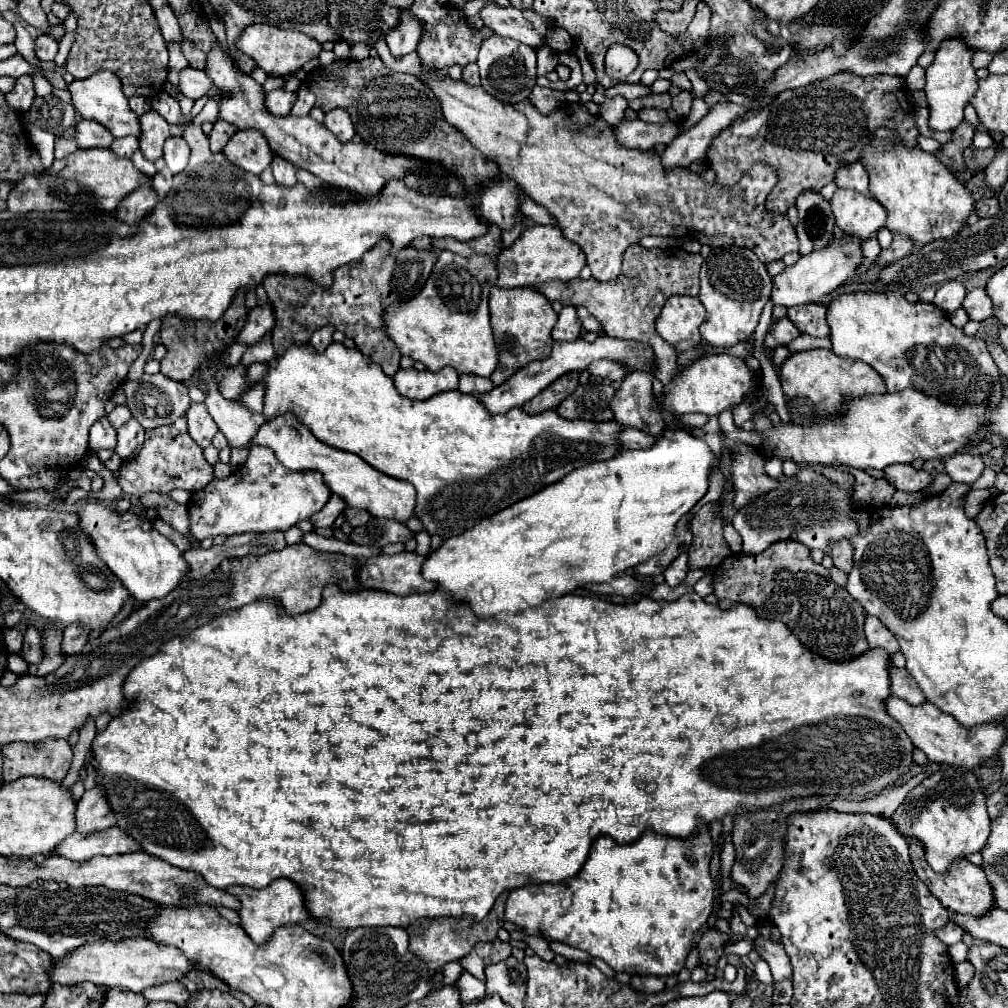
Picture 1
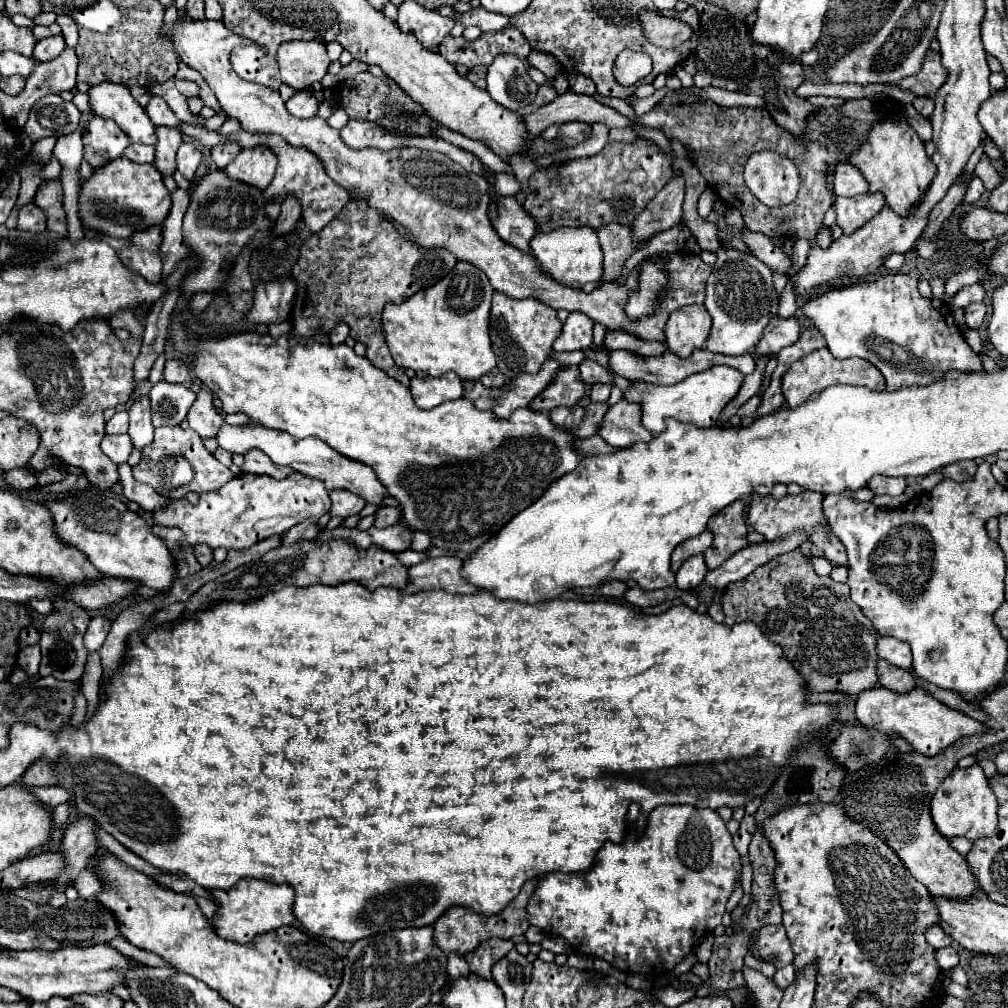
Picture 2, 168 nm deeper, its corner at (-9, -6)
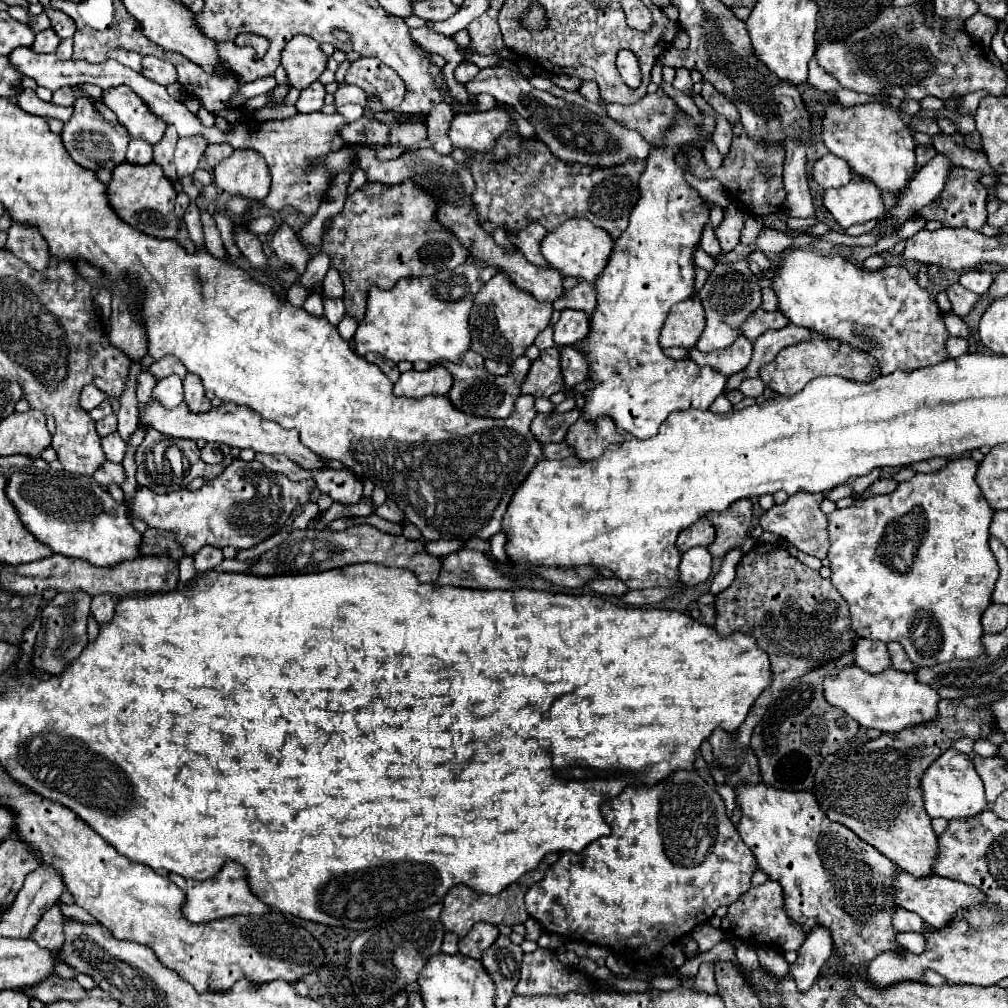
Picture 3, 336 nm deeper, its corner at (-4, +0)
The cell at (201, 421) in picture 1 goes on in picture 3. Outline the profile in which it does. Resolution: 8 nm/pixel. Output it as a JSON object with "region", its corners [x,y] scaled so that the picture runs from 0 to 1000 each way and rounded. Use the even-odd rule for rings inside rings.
{"region":[[[186,370],[186,374],[182,376],[182,384],[184,384],[184,400],[188,404],[188,408],[193,410],[205,410],[209,408],[209,398],[203,394],[203,386],[201,380],[195,372]]]}

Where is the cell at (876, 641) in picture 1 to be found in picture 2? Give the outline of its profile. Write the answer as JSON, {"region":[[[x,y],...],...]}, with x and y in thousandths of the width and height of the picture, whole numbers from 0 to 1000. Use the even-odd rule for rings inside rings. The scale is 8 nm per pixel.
{"region":[[[873,632],[869,648],[873,654],[879,654],[881,658],[885,658],[893,664],[901,666],[905,662],[905,648],[903,648],[901,640],[897,640],[895,636],[889,636],[887,632]]]}

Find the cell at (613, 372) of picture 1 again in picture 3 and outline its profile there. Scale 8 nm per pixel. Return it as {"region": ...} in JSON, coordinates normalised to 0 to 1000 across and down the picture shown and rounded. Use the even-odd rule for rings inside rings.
{"region":[[[572,344],[557,346],[557,366],[563,382],[572,382],[584,374],[584,360]]]}

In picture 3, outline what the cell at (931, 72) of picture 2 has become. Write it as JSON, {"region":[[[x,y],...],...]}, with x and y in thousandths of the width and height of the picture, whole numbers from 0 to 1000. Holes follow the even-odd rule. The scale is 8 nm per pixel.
{"region":[[[880,7],[864,25],[848,31],[838,41],[814,43],[809,51],[813,64],[824,72],[836,86],[860,92],[860,94],[884,94],[890,98],[916,98],[920,94],[928,94],[932,98],[939,98],[945,92],[959,94],[963,90],[979,88],[983,94],[999,92],[999,72],[995,66],[987,66],[975,53],[971,53],[971,45],[963,41],[959,33],[949,33],[947,37],[934,33],[936,23],[928,17],[926,27],[918,27],[914,7]],[[900,23],[906,23],[906,29],[900,29]]]}

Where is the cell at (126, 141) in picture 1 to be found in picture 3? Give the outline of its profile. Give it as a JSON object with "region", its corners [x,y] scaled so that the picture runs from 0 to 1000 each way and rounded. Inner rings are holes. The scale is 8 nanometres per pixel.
{"region":[[[130,138],[128,148],[126,148],[126,160],[134,164],[146,164],[152,160],[152,148],[150,142],[142,138]]]}

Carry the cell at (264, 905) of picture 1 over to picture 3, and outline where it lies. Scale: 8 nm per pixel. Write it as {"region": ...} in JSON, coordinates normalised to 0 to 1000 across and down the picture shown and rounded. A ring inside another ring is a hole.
{"region":[[[223,856],[221,862],[205,874],[186,872],[186,878],[188,878],[188,882],[186,882],[186,896],[182,900],[182,908],[189,916],[207,916],[213,912],[229,910],[229,908],[265,908],[265,906],[269,906],[269,900],[265,900],[265,896],[261,896],[249,884],[249,878],[245,876],[245,864],[241,864],[241,860],[237,860],[237,856]]]}

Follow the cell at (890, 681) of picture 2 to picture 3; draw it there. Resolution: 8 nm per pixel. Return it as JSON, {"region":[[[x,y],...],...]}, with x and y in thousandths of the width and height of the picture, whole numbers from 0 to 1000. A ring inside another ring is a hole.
{"region":[[[852,634],[848,640],[848,658],[860,668],[876,668],[884,662],[880,640],[874,636]]]}

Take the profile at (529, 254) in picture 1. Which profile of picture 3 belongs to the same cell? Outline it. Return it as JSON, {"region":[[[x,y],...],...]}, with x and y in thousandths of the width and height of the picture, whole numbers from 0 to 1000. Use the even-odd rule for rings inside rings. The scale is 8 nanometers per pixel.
{"region":[[[566,217],[555,223],[551,229],[545,229],[537,241],[537,251],[545,263],[559,269],[561,275],[570,275],[572,279],[584,279],[584,281],[588,281],[600,267],[606,247],[608,247],[606,233],[590,225],[582,217]]]}

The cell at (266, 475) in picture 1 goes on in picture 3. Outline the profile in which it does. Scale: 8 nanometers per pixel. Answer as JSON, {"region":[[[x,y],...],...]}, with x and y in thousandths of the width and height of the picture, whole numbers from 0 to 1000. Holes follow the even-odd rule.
{"region":[[[233,455],[219,473],[205,477],[199,485],[195,487],[172,487],[166,491],[156,491],[146,483],[140,483],[132,495],[132,509],[140,513],[148,523],[162,525],[162,527],[172,527],[176,531],[176,537],[182,541],[184,551],[193,551],[201,541],[211,541],[211,543],[223,543],[229,541],[233,545],[249,545],[257,537],[269,533],[273,527],[279,525],[279,521],[287,515],[289,507],[295,501],[301,501],[307,497],[309,487],[313,485],[313,477],[303,475],[303,477],[289,477],[283,471],[271,469],[265,463],[261,463],[257,457],[239,457]]]}

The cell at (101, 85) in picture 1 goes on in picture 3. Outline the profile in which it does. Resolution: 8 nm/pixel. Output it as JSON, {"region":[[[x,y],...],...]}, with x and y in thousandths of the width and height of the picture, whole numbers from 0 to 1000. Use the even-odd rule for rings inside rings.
{"region":[[[108,86],[102,90],[100,100],[116,114],[116,120],[128,130],[130,136],[144,138],[150,144],[162,136],[166,124],[148,110],[148,106],[130,90],[130,86]]]}

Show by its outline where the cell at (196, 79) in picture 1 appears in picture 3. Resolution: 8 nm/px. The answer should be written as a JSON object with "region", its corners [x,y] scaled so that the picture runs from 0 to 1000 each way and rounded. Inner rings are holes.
{"region":[[[142,57],[142,74],[158,84],[176,82],[176,70],[170,63],[156,57]]]}

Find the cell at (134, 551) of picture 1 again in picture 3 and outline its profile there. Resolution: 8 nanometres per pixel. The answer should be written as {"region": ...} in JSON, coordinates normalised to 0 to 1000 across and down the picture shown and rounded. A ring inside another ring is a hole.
{"region":[[[49,465],[47,467],[15,467],[11,469],[7,479],[7,493],[19,507],[23,521],[41,539],[51,543],[55,549],[61,549],[66,553],[80,553],[96,563],[110,563],[120,557],[130,557],[140,553],[142,531],[130,521],[126,503],[122,499],[116,499],[102,481],[94,479],[92,473],[68,471],[64,467],[49,469]]]}

